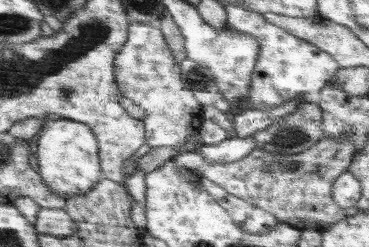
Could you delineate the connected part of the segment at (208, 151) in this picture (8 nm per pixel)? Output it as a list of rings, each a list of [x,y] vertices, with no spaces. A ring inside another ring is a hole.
[[[252,136],[226,138],[214,145],[201,144],[197,151],[208,160],[210,164],[224,164],[236,162],[247,157],[256,148],[256,140]]]

